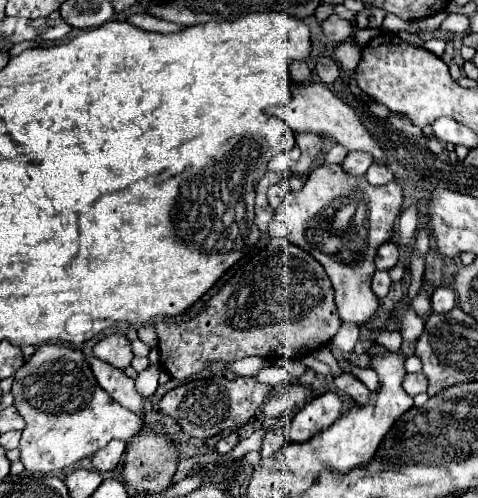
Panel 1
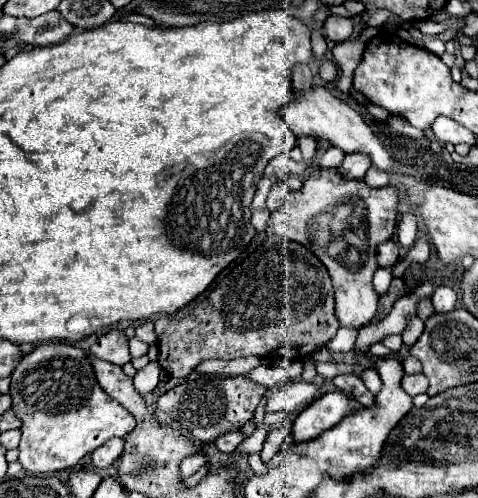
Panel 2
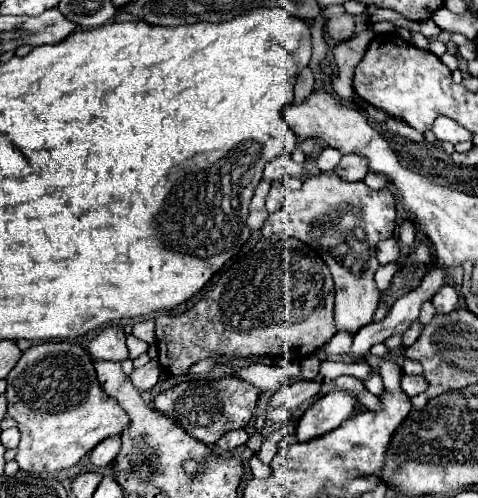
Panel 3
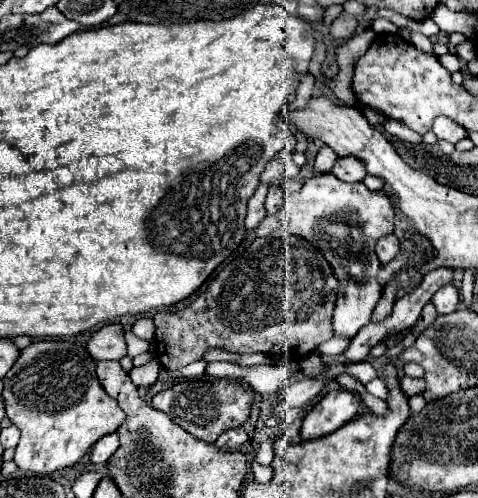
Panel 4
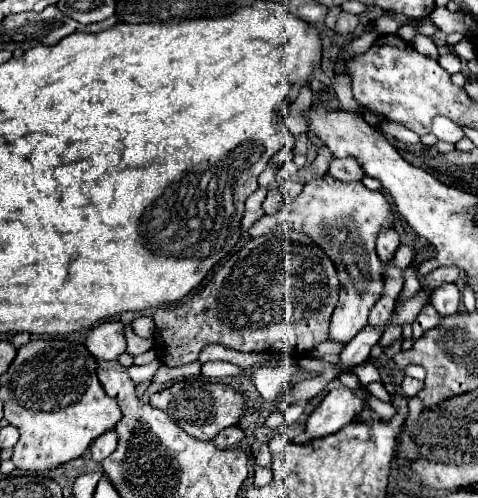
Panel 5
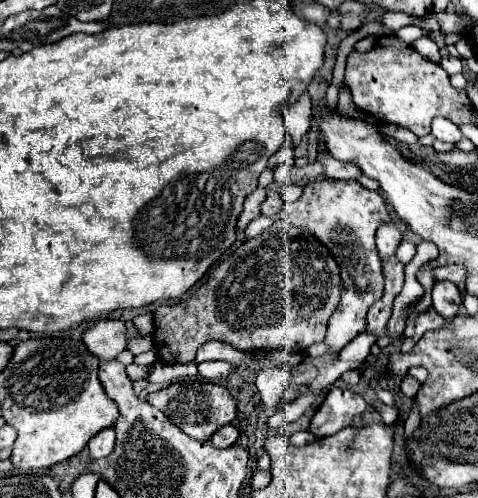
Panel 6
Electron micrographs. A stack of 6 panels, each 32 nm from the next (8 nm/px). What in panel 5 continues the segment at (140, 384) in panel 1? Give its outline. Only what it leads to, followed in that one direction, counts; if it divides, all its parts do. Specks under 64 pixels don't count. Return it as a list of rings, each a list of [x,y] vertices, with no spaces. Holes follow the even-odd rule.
[[[154,360],[154,362],[146,364],[146,366],[130,366],[128,374],[136,384],[140,384],[140,382],[148,382],[150,384],[154,380],[154,374],[156,374],[158,366],[160,366],[158,360]]]

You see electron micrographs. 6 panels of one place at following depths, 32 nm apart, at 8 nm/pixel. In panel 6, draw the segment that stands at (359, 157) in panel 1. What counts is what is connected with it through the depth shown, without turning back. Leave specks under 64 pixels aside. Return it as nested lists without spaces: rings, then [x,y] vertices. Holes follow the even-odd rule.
[[[320,142],[320,154],[318,154],[318,160],[326,166],[326,176],[328,178],[334,178],[334,180],[356,180],[362,176],[360,168],[356,168],[356,164],[348,164],[348,162],[342,162],[342,160],[336,160],[332,158],[328,152],[326,152],[326,144]]]

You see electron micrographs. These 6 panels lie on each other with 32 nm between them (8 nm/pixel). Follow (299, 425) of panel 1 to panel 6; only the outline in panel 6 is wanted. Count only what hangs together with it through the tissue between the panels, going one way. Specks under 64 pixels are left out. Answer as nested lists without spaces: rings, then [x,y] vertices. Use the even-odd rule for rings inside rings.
[[[332,388],[328,392],[328,396],[324,398],[324,402],[320,404],[320,408],[316,410],[316,414],[312,416],[308,430],[316,438],[332,436],[332,434],[340,432],[342,428],[346,428],[366,408],[368,408],[368,404],[364,402],[364,398],[354,394],[352,390]]]

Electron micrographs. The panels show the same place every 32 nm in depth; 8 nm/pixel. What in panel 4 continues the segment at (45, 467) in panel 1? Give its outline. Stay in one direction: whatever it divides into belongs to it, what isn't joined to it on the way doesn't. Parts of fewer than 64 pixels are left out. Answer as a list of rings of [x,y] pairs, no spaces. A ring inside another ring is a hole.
[[[40,340],[24,348],[16,364],[4,376],[2,398],[6,402],[6,416],[22,434],[16,446],[14,462],[18,464],[18,468],[36,474],[48,474],[74,466],[96,444],[96,440],[106,434],[118,432],[120,424],[126,420],[118,402],[110,398],[100,386],[96,378],[96,362],[88,354],[88,350],[80,344],[64,340]]]

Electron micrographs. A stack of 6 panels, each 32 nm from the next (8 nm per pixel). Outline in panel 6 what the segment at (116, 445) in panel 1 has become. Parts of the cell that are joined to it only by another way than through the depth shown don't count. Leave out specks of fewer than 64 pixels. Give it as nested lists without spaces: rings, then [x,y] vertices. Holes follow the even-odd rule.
[[[106,428],[106,430],[98,432],[98,434],[90,440],[90,444],[88,444],[90,456],[92,456],[94,460],[108,456],[108,454],[112,452],[112,448],[114,448],[114,442],[116,442],[114,428]]]

